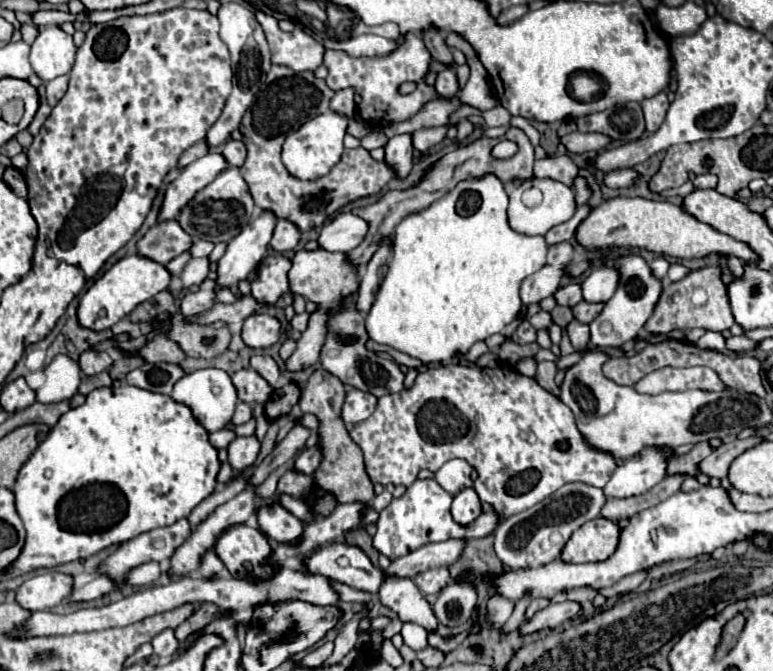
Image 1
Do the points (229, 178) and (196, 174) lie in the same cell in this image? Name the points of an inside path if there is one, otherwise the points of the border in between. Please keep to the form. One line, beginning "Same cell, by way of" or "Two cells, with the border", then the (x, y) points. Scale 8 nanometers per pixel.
Two cells, with the border (176, 219), (179, 217), (181, 210), (193, 200), (195, 194), (205, 188), (207, 184), (213, 182), (228, 166)

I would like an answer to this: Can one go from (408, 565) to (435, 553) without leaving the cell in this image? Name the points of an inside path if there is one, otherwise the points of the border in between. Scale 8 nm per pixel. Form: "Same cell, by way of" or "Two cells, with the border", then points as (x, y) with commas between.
Same cell, by way of (422, 559)

